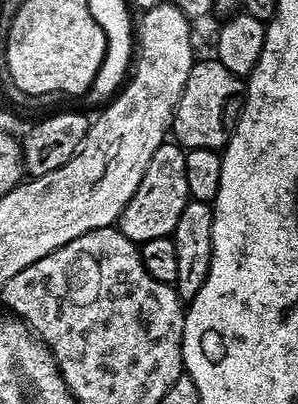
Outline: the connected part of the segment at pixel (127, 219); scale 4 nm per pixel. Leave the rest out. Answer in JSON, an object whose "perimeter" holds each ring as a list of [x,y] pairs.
{"perimeter":[[[164,143],[156,147],[144,171],[144,179],[140,179],[140,187],[136,187],[132,199],[128,199],[120,218],[120,228],[127,239],[141,243],[173,234],[176,223],[180,220],[180,211],[184,211],[184,207],[192,199],[188,191],[188,178],[184,175],[186,154],[187,150],[177,143]]]}

